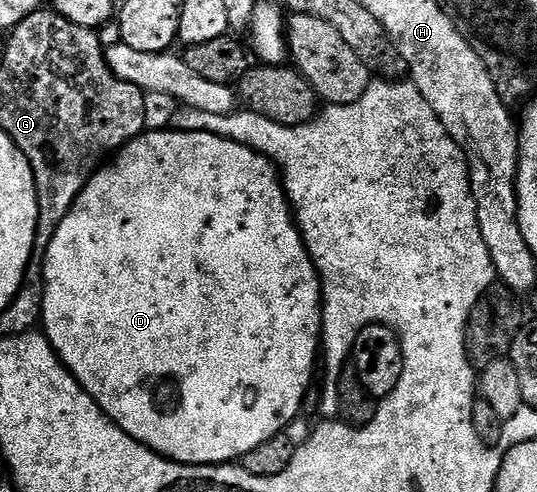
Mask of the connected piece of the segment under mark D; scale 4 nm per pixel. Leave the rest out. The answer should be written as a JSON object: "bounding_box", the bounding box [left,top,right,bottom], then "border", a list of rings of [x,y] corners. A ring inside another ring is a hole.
{"bounding_box":[40,128,322,466],"border":[[[173,128],[152,130],[143,132],[138,137],[133,138],[131,142],[127,142],[121,150],[117,151],[113,161],[95,170],[94,175],[86,181],[86,187],[78,193],[78,199],[74,201],[72,208],[64,216],[64,220],[56,228],[56,232],[46,249],[40,326],[46,335],[46,339],[50,341],[54,351],[58,353],[59,360],[70,369],[71,376],[89,392],[92,400],[96,400],[98,407],[125,434],[132,436],[139,444],[153,450],[155,454],[161,454],[162,457],[168,458],[172,462],[181,462],[183,466],[230,464],[235,460],[240,460],[248,452],[252,452],[252,448],[260,448],[260,444],[264,444],[264,440],[279,437],[285,431],[282,429],[301,412],[302,401],[306,398],[306,389],[310,386],[310,377],[314,374],[314,357],[317,354],[319,357],[320,354],[322,281],[318,278],[318,269],[314,266],[310,253],[306,251],[302,234],[298,231],[294,215],[290,209],[290,199],[286,197],[279,171],[265,154],[258,154],[250,147],[232,141],[231,138],[221,138],[208,132],[184,132]]]}

